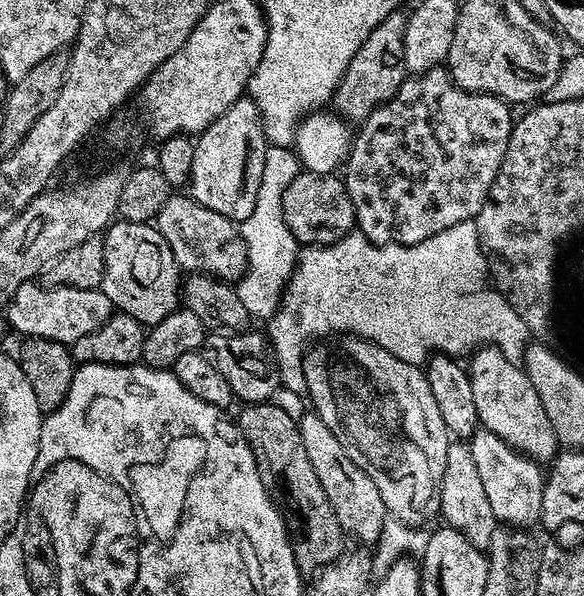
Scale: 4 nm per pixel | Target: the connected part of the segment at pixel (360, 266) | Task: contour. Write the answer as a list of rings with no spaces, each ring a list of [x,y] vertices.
[[[469,220],[459,222],[450,228],[446,228],[442,232],[438,232],[434,236],[430,236],[426,240],[422,240],[413,246],[377,246],[374,242],[369,242],[365,234],[353,232],[340,238],[334,244],[329,246],[309,246],[299,255],[295,269],[284,287],[283,295],[280,299],[276,313],[272,315],[267,323],[266,338],[270,343],[271,353],[274,355],[274,366],[278,371],[279,381],[288,390],[293,390],[296,394],[303,395],[306,387],[304,385],[304,356],[306,347],[313,340],[320,340],[323,334],[336,334],[332,336],[348,335],[359,336],[369,342],[375,342],[377,346],[386,348],[394,356],[398,356],[398,360],[406,360],[412,366],[420,366],[427,363],[430,352],[443,352],[449,356],[460,356],[467,346],[471,348],[479,347],[481,344],[496,346],[502,352],[502,356],[506,356],[506,360],[519,363],[523,359],[525,350],[530,345],[530,335],[528,333],[528,325],[518,316],[518,312],[514,308],[510,308],[510,304],[503,298],[499,290],[490,285],[490,275],[488,266],[484,263],[484,253],[480,247],[478,240],[478,232],[476,231],[475,221]]]

